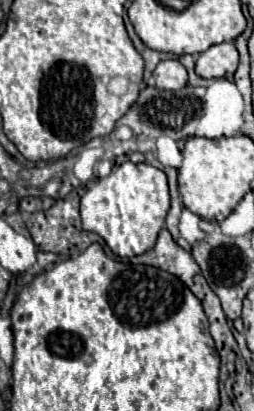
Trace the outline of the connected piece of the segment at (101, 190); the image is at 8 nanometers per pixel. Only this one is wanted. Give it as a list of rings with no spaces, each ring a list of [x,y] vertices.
[[[124,162],[106,178],[98,178],[80,200],[82,228],[100,234],[110,250],[120,258],[148,252],[164,226],[170,210],[166,174],[150,164]]]

